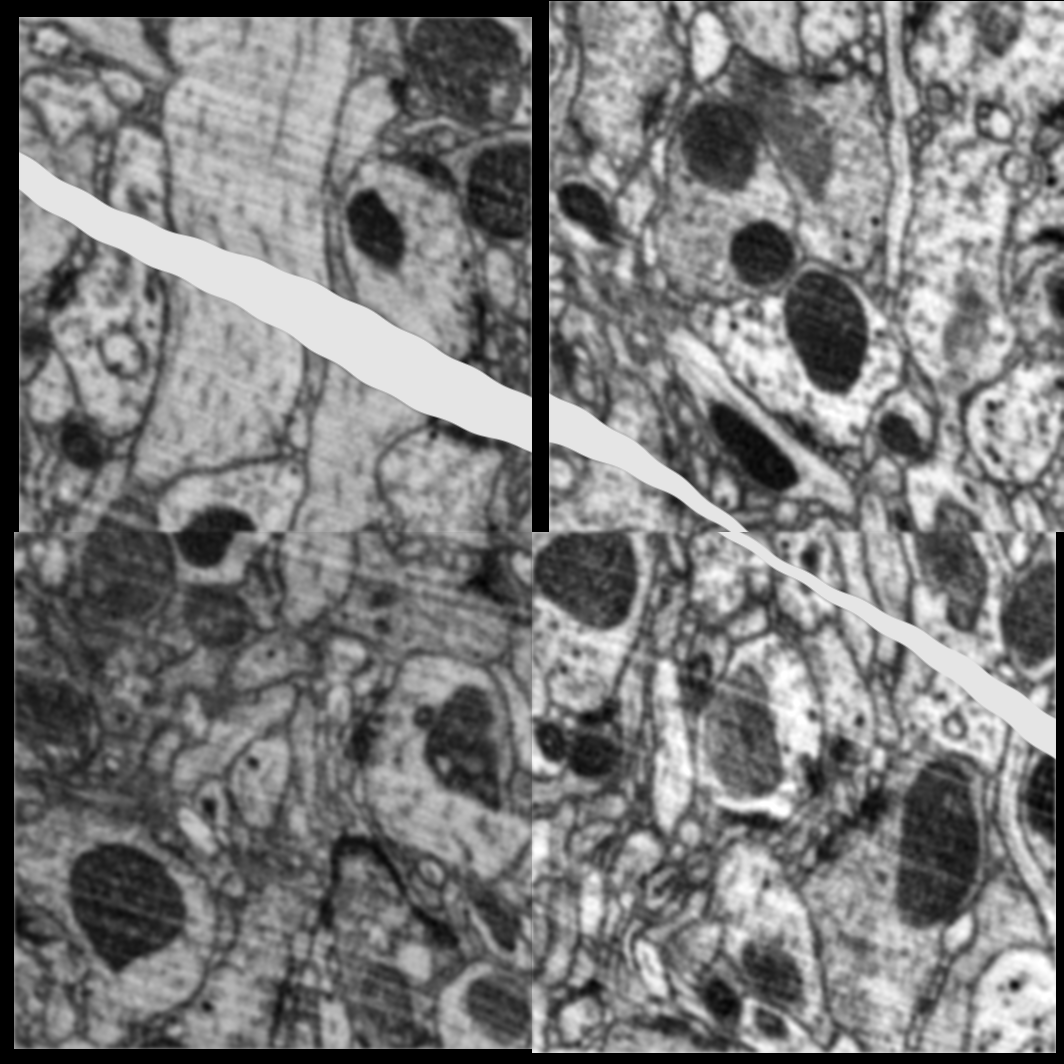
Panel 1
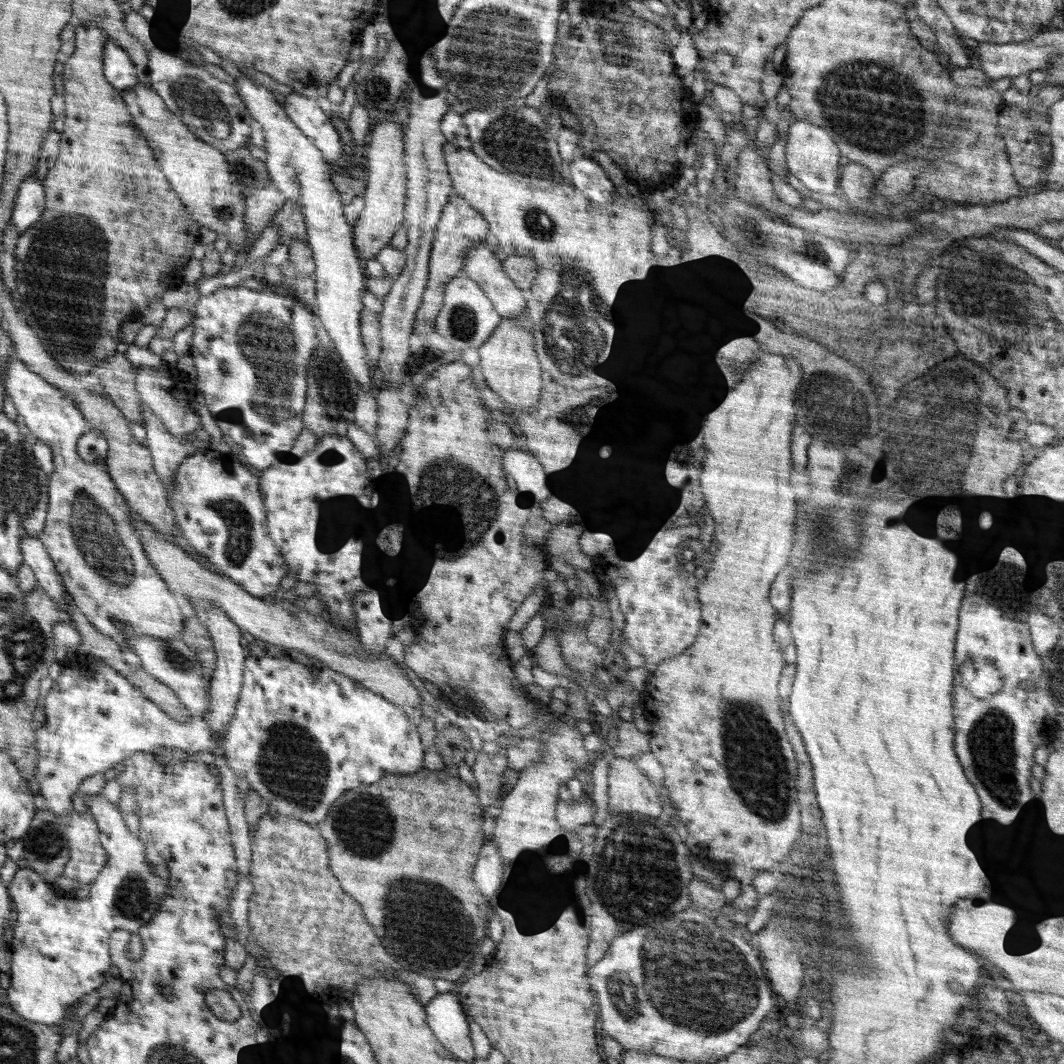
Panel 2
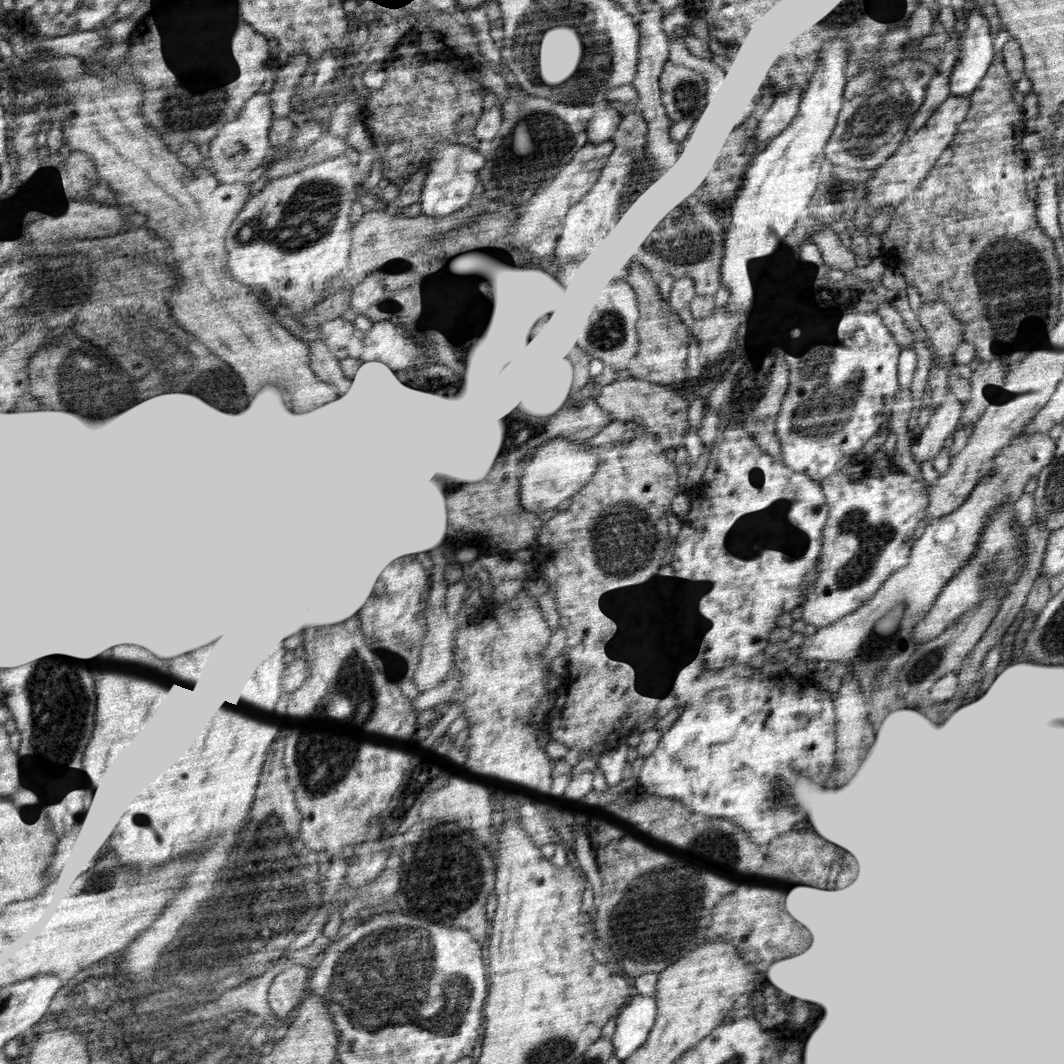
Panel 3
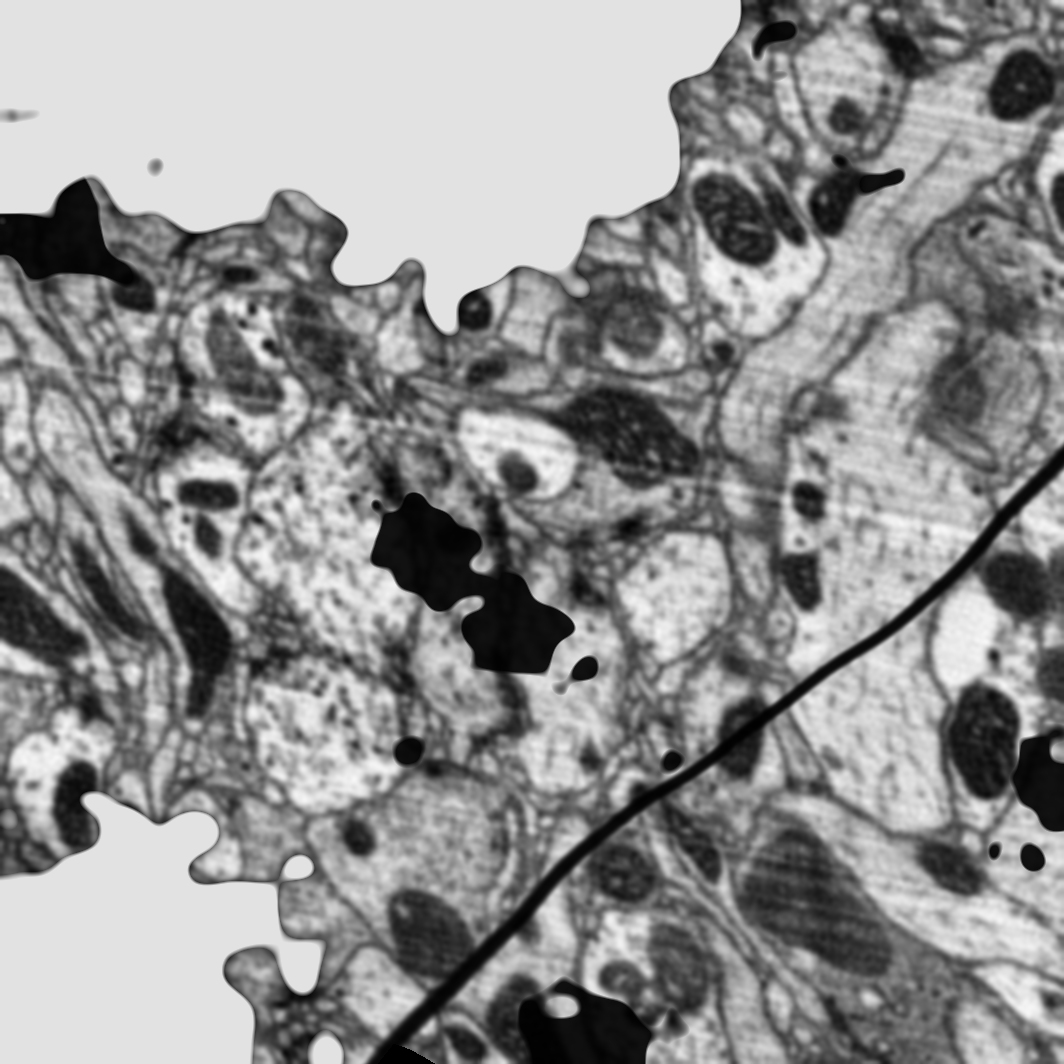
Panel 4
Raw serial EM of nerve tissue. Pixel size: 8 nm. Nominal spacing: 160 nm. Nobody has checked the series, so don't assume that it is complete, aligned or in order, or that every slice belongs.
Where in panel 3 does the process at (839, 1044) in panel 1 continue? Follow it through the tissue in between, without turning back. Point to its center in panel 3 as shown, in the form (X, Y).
(977, 50)

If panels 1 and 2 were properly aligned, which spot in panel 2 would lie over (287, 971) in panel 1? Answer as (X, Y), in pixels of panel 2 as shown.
(713, 48)

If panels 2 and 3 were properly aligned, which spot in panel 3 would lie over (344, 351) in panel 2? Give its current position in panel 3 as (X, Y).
(732, 370)

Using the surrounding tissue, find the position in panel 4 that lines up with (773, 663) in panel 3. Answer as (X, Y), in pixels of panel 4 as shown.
(304, 646)

